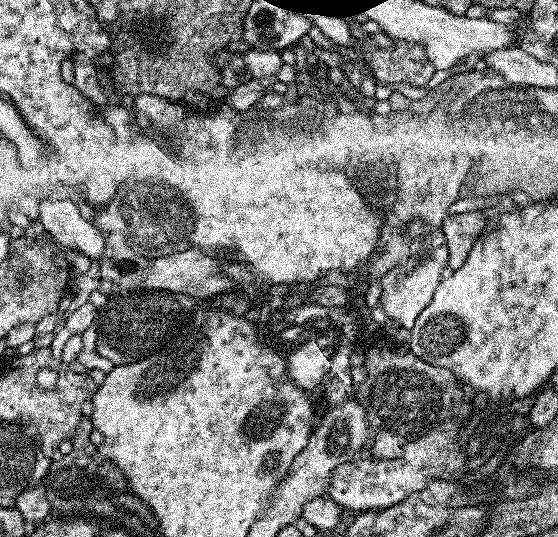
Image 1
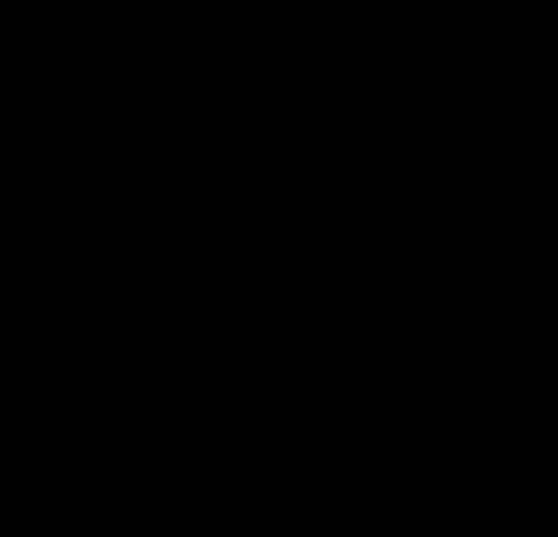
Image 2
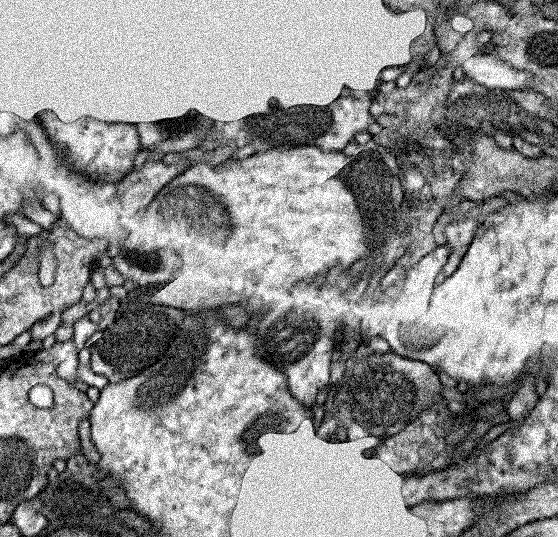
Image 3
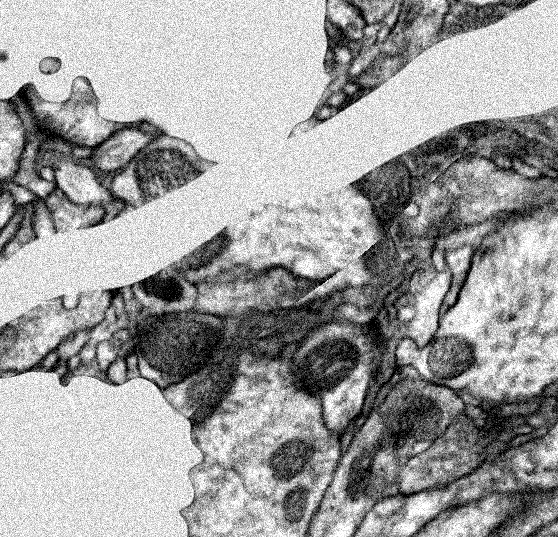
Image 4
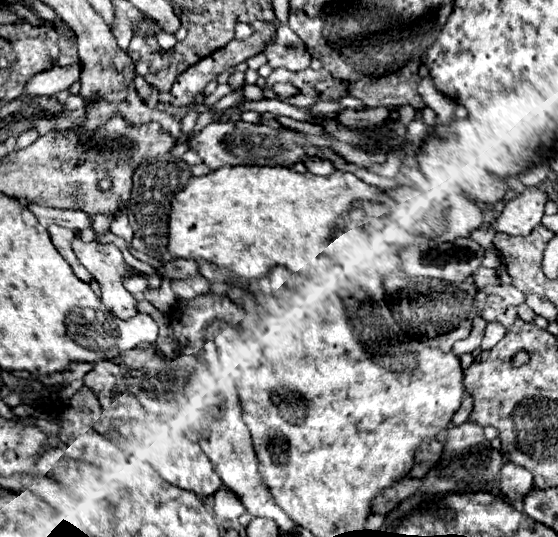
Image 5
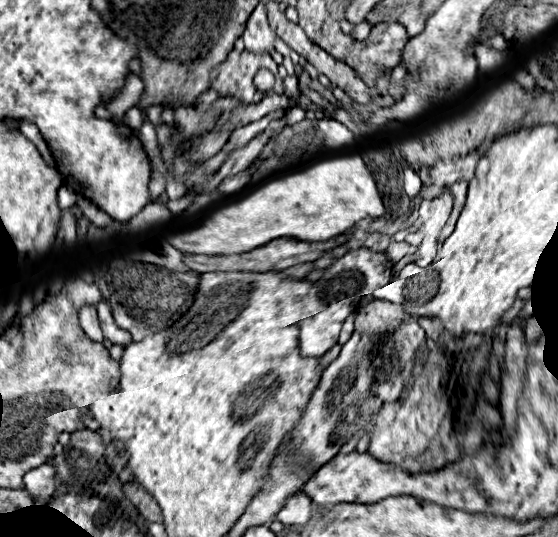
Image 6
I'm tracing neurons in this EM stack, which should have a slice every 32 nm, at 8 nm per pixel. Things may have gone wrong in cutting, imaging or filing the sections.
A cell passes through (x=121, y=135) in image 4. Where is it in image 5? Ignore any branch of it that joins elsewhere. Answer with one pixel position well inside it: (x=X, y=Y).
(x=479, y=185)

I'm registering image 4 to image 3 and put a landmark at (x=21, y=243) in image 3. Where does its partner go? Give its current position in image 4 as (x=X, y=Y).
(x=18, y=211)

